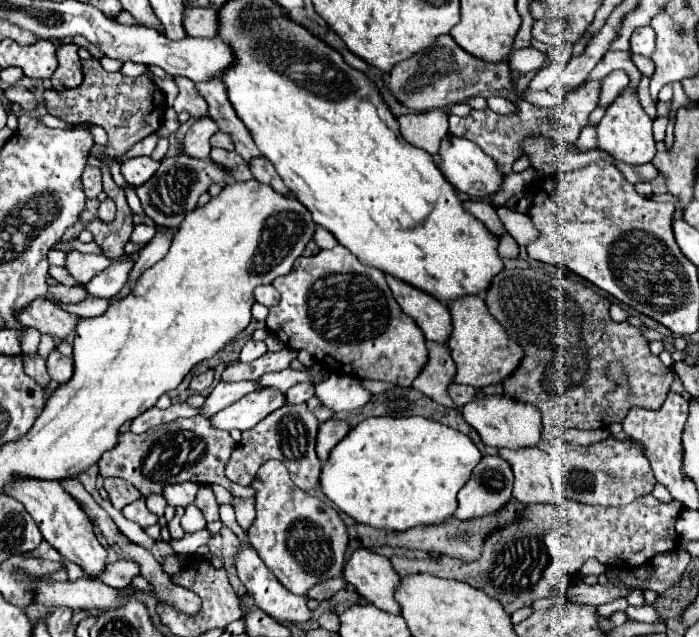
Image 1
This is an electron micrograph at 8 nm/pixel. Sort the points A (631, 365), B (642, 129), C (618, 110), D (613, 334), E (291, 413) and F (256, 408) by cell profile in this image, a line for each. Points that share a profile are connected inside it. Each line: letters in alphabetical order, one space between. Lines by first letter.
A D
B C
E
F

